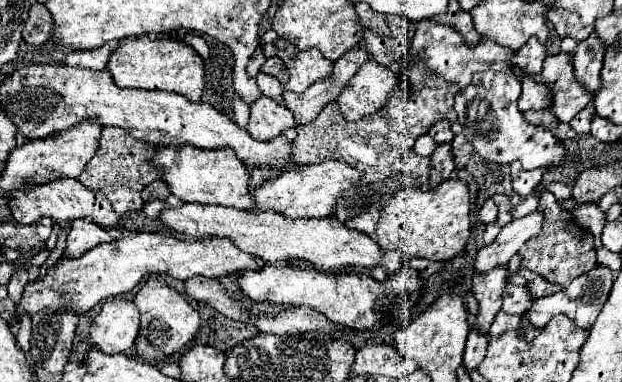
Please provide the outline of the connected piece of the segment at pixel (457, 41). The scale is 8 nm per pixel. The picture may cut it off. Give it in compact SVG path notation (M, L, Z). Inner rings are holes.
M433 21L417 23L417 33L411 43L411 51L415 55L421 55L425 59L427 67L433 69L439 77L443 77L447 81L455 81L459 87L467 87L477 71L487 71L493 63L507 61L515 55L515 51L511 51L509 47L501 47L487 37L481 37L477 47L467 47L467 43L465 43L463 35L459 35L459 31L455 31L453 27L447 27L447 25L433 23Z

